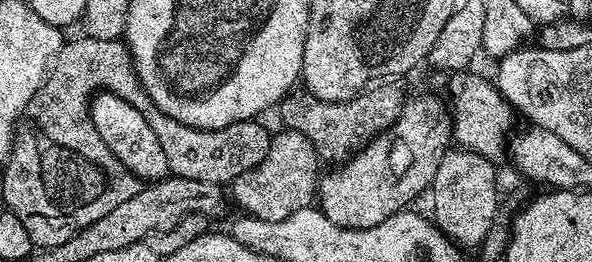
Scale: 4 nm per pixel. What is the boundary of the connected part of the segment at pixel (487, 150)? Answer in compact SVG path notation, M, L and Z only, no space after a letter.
M464 69L450 76L451 84L448 85L447 91L451 94L449 114L453 124L453 139L459 142L456 144L460 148L475 151L478 155L484 155L492 163L499 165L509 151L513 108L492 80L490 83L485 76L474 75L473 72L474 70Z

